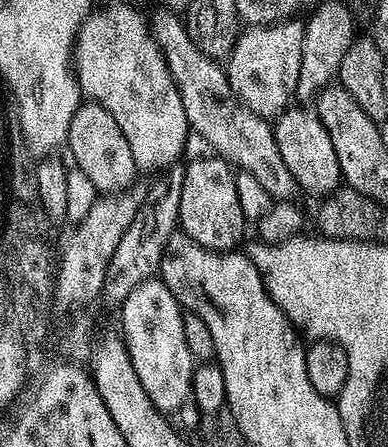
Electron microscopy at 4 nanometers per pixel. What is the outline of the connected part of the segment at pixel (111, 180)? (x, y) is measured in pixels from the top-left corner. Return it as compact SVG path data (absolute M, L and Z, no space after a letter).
M83 101L79 103L72 117L72 125L68 125L68 137L65 146L70 147L73 166L84 169L85 175L96 185L99 193L122 191L125 187L134 186L140 172L132 157L132 149L128 149L128 141L124 133L120 133L120 125L116 125L116 117L108 113L99 103Z

